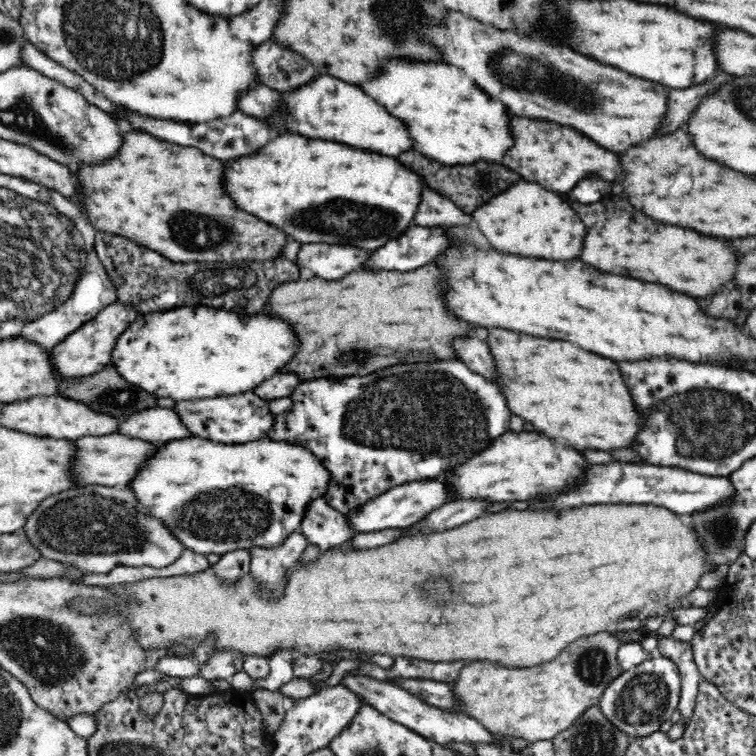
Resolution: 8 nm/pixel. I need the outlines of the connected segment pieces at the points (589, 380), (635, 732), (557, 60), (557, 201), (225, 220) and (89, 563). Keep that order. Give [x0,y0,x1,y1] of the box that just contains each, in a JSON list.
[[488,328,646,452],[598,656,682,738],[420,12,670,154],[474,182,588,262],[78,130,290,264],[24,484,186,574]]

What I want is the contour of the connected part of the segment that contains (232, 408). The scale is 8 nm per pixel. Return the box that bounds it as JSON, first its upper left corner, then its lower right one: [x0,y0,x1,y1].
[178,392,274,444]

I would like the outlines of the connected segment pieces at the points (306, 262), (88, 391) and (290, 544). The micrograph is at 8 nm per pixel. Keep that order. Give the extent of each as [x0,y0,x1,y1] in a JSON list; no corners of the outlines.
[[298,244,370,280],[60,364,158,418],[250,530,308,596]]

